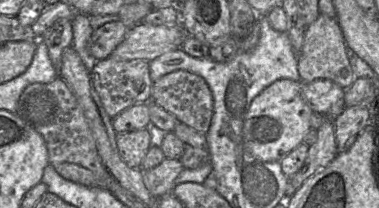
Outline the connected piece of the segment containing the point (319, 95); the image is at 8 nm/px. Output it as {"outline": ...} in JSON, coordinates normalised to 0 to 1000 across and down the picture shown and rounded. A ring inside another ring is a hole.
{"outline":[[[868,380],[794,399],[794,457],[826,538],[884,572],[913,519],[908,423]]]}

